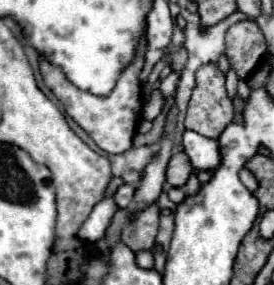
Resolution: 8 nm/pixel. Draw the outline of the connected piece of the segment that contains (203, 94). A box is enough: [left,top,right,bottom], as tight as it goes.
[185,64,235,138]

